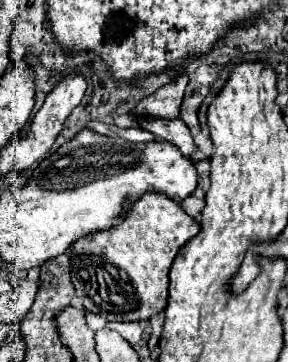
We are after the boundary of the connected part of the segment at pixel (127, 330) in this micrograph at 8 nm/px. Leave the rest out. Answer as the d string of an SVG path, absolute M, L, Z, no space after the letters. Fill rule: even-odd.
M108 323L108 327L118 331L130 345L136 345L144 333L142 323Z

